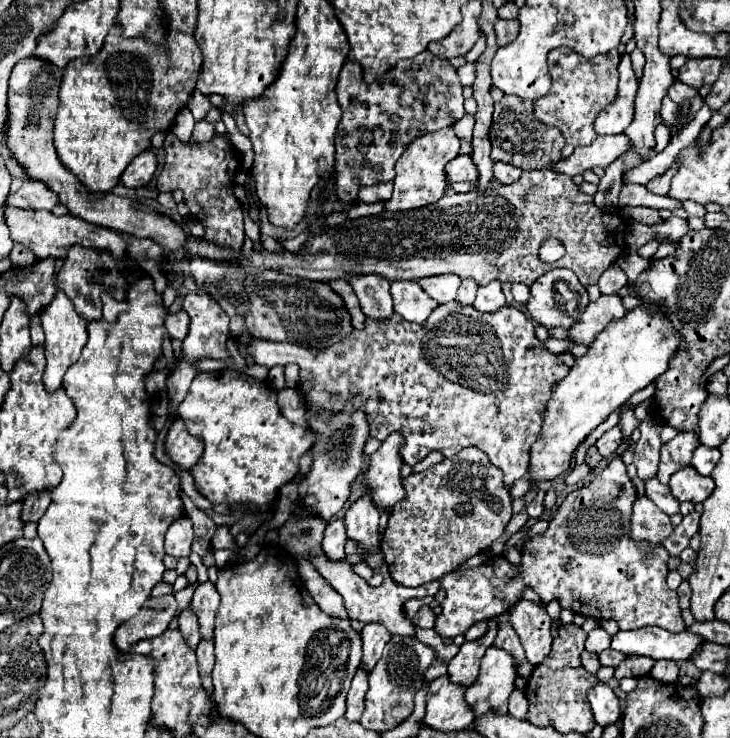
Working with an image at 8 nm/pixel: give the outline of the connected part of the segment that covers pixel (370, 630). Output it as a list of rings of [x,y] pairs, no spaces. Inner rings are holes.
[[[365,624],[365,628],[361,630],[361,638],[363,638],[363,660],[361,660],[361,666],[365,670],[373,670],[373,666],[381,658],[381,652],[383,652],[385,644],[391,638],[389,630],[383,624]]]

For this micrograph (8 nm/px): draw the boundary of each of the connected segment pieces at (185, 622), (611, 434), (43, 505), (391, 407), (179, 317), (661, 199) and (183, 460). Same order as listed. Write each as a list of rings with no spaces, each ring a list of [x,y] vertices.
[[[191,604],[179,614],[179,630],[183,632],[185,642],[191,648],[197,648],[199,640],[201,640],[201,632],[199,632],[199,624],[197,624],[197,614],[191,610]]]
[[[613,426],[611,430],[607,430],[607,432],[605,432],[597,442],[595,442],[595,446],[597,446],[599,454],[601,454],[603,458],[607,458],[607,456],[611,456],[611,454],[619,448],[621,442],[623,442],[621,426]]]
[[[41,492],[41,496],[27,496],[23,502],[23,522],[37,522],[49,506],[49,492]]]
[[[457,300],[449,302],[449,304],[443,304],[443,306],[437,306],[429,320],[425,324],[409,324],[407,320],[401,320],[401,316],[393,314],[389,320],[365,320],[365,328],[363,330],[357,330],[353,328],[353,332],[341,340],[339,344],[333,344],[329,348],[301,348],[297,344],[275,344],[275,342],[269,342],[269,340],[253,340],[249,350],[243,350],[239,348],[241,354],[249,352],[257,364],[261,366],[267,366],[267,368],[273,368],[277,364],[285,366],[289,362],[295,362],[299,364],[301,368],[301,390],[307,394],[305,398],[309,400],[311,406],[319,406],[319,408],[329,408],[331,402],[329,402],[329,396],[331,394],[339,394],[341,400],[347,400],[347,398],[355,398],[355,400],[363,400],[363,408],[367,410],[367,416],[369,416],[369,426],[371,426],[371,436],[377,438],[377,440],[385,440],[391,432],[401,432],[405,436],[405,446],[401,448],[401,456],[405,460],[405,464],[417,464],[419,460],[423,460],[431,450],[441,450],[443,456],[453,456],[457,454],[461,448],[465,446],[477,446],[481,448],[489,460],[493,464],[497,464],[503,474],[505,474],[505,486],[509,488],[515,480],[523,478],[525,476],[525,468],[529,468],[529,448],[533,446],[533,440],[537,440],[537,432],[541,432],[541,412],[545,412],[545,404],[553,392],[553,384],[559,384],[565,374],[569,372],[569,366],[561,362],[559,354],[553,354],[549,352],[541,340],[537,340],[535,336],[535,324],[517,308],[511,308],[511,306],[503,306],[499,308],[497,312],[477,312],[477,308],[473,308],[471,304],[469,306],[463,306],[459,304]]]
[[[179,310],[177,314],[169,314],[167,320],[165,320],[165,328],[169,332],[171,338],[177,338],[177,340],[183,340],[189,332],[189,316],[185,310]]]
[[[625,184],[621,188],[619,204],[621,206],[647,206],[647,208],[655,208],[655,210],[667,208],[675,216],[685,218],[685,210],[683,210],[681,202],[677,202],[677,200],[673,200],[669,196],[655,196],[645,186],[637,186],[637,184]]]
[[[177,418],[169,432],[167,432],[167,440],[165,440],[165,448],[169,452],[169,458],[179,464],[181,468],[189,470],[201,456],[203,452],[203,444],[201,440],[197,440],[197,436],[191,436],[185,428],[185,422],[181,418]]]

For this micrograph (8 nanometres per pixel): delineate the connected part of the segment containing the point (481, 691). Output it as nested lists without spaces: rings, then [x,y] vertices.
[[[489,646],[477,680],[465,692],[465,700],[473,706],[475,716],[485,714],[487,710],[505,714],[509,694],[515,690],[515,676],[513,654],[503,648]]]

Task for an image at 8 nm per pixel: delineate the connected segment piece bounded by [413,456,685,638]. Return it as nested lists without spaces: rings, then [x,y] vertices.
[[[617,456],[611,460],[611,464],[593,478],[591,484],[581,486],[573,490],[557,508],[557,514],[551,518],[551,524],[545,534],[531,538],[521,556],[521,566],[511,566],[503,556],[491,558],[487,564],[481,564],[471,570],[463,572],[451,572],[441,578],[441,588],[445,590],[445,600],[441,602],[443,612],[437,616],[429,606],[423,606],[417,616],[413,618],[415,626],[421,628],[433,628],[441,638],[455,638],[457,634],[465,634],[477,620],[489,620],[499,616],[501,612],[509,612],[513,604],[521,600],[521,592],[525,586],[531,586],[541,602],[551,602],[553,598],[559,598],[563,608],[571,608],[573,612],[579,612],[583,616],[591,616],[597,620],[613,618],[617,620],[621,630],[635,630],[643,626],[661,626],[669,632],[681,632],[685,630],[685,622],[681,618],[679,598],[675,590],[669,590],[665,584],[667,578],[667,560],[669,554],[663,546],[655,552],[655,548],[647,548],[645,544],[633,544],[629,542],[629,518],[633,500],[637,498],[637,490],[627,476],[623,460]]]

